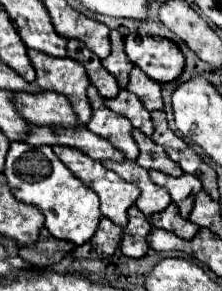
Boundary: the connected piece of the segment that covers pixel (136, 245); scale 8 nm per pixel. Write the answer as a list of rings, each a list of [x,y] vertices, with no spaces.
[[[133,205],[129,209],[129,225],[123,229],[123,241],[121,241],[121,251],[127,257],[143,257],[149,251],[147,235],[151,233],[151,223],[147,217]]]

